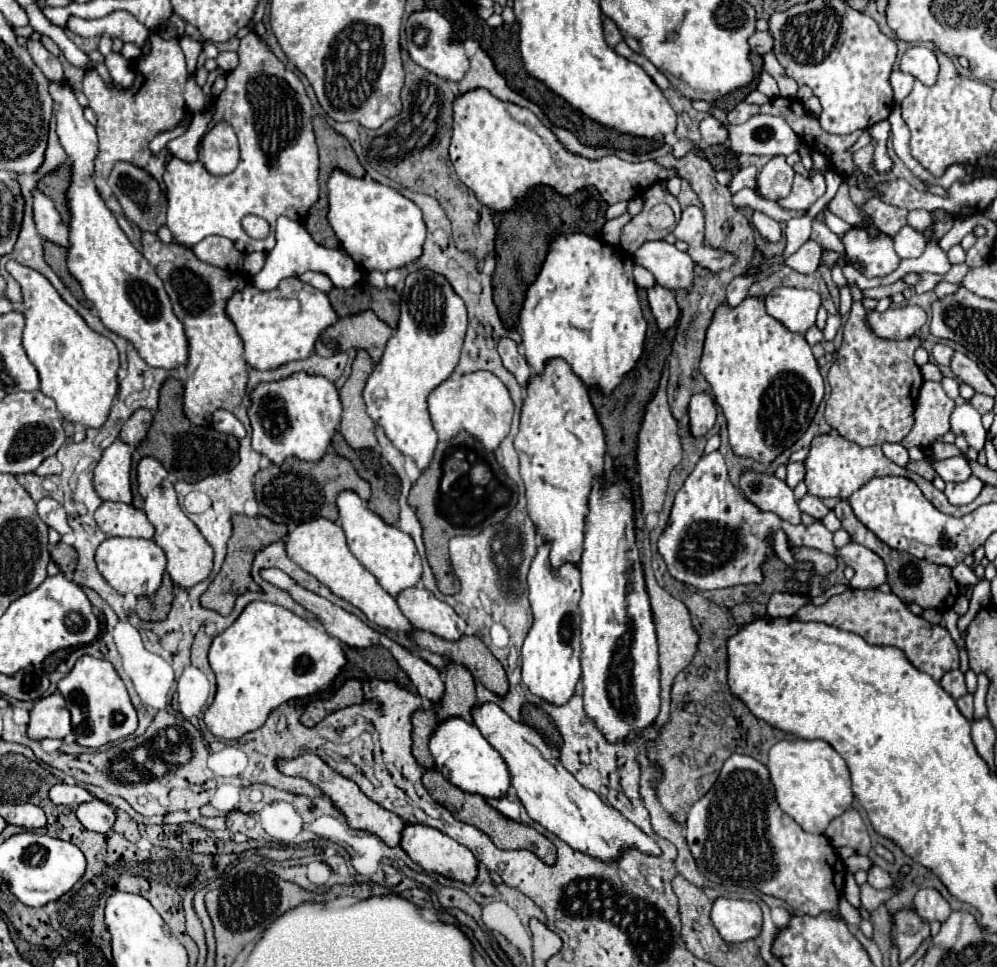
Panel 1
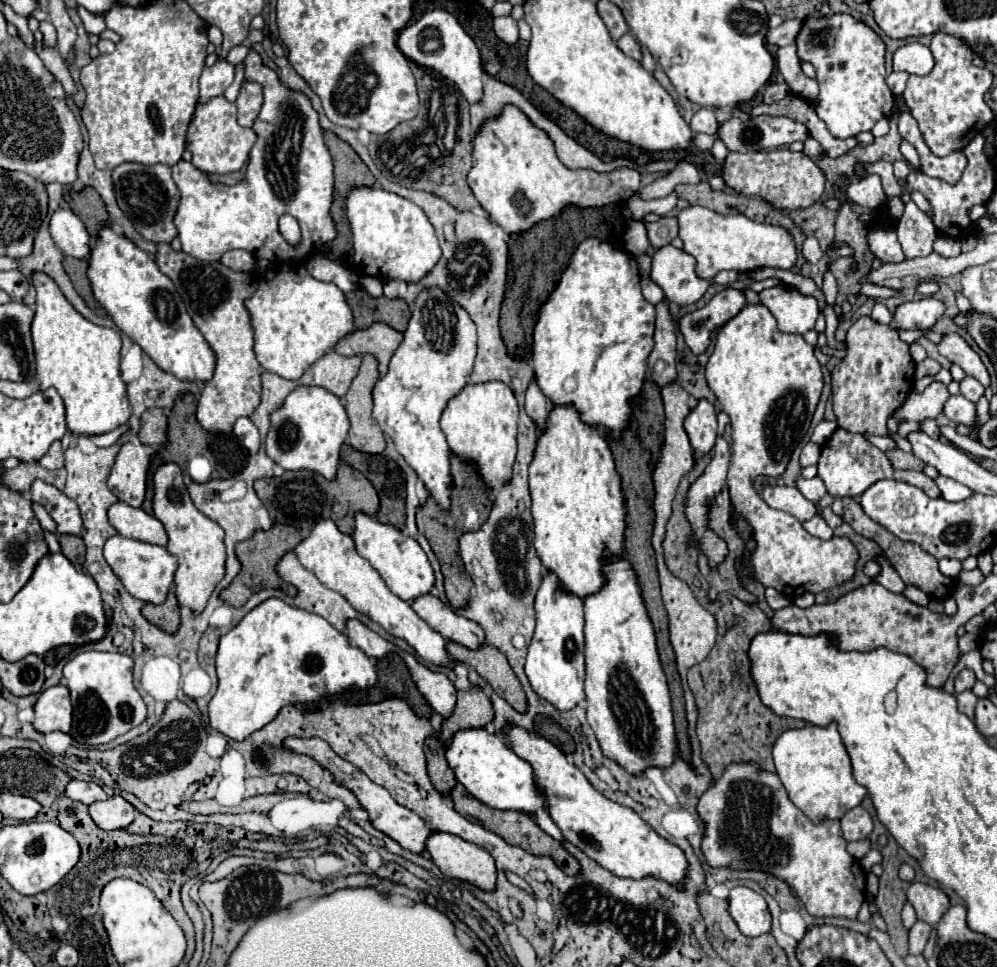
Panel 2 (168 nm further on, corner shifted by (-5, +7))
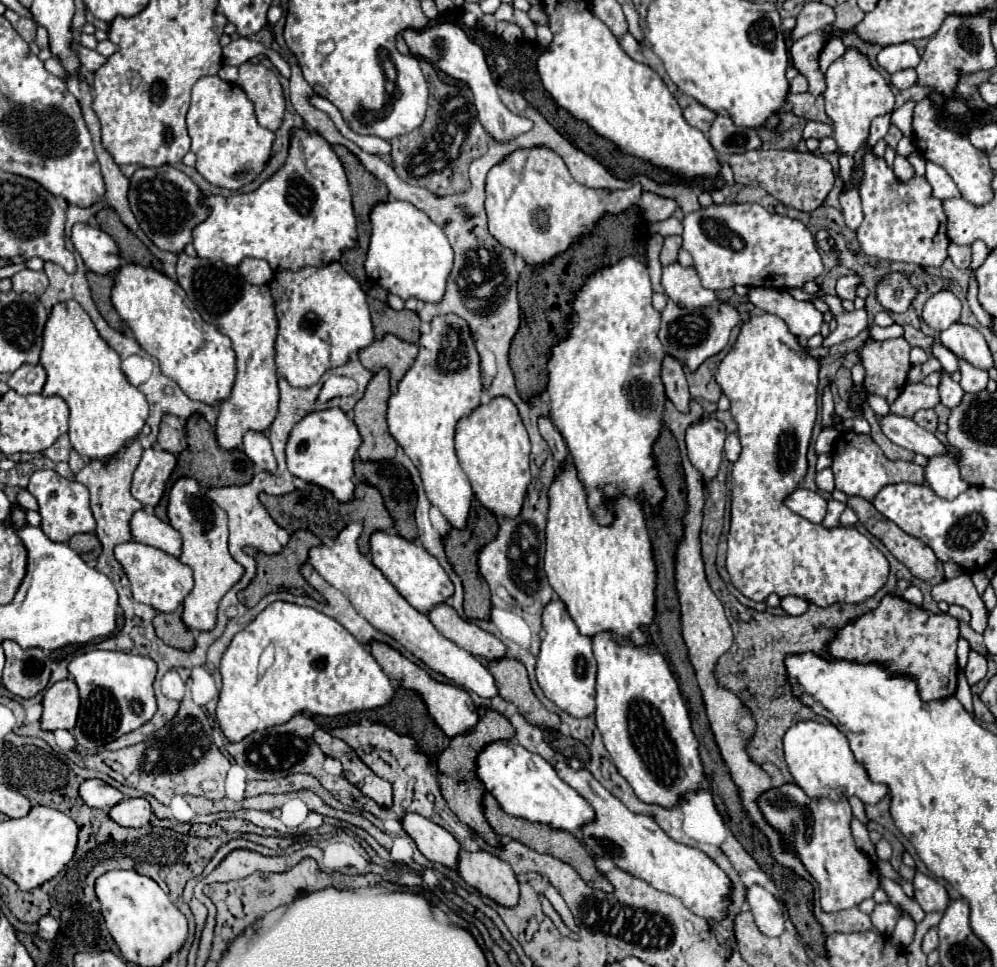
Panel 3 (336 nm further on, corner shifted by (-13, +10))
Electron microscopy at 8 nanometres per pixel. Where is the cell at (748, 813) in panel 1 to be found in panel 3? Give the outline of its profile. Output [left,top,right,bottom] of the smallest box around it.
[756,783,880,913]

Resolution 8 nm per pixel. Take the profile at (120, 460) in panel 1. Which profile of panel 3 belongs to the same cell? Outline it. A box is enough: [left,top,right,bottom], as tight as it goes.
[132,447,174,507]

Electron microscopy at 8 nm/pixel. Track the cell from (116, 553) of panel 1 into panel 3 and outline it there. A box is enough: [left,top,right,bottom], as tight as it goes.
[114,541,194,613]

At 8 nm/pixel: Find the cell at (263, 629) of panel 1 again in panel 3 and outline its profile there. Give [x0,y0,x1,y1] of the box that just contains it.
[216,601,394,743]

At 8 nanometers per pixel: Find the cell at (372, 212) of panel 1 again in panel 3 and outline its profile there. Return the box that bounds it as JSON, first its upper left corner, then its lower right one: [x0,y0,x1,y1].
[364,199,454,303]

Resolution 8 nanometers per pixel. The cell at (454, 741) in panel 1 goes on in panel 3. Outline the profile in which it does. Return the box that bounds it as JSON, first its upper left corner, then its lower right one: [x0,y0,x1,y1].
[476,739,594,831]

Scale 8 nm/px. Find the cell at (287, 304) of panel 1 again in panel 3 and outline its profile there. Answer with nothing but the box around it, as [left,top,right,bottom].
[268,263,374,387]

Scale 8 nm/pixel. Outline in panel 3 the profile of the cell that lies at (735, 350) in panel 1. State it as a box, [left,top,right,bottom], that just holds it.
[716,313,888,607]

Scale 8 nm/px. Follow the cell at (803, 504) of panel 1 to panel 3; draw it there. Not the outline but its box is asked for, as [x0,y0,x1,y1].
[816,469,834,491]

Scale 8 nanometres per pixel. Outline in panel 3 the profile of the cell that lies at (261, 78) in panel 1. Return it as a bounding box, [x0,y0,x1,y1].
[192,129,356,271]

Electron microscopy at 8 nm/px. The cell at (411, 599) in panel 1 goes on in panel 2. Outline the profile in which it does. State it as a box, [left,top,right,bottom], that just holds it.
[412,594,486,650]

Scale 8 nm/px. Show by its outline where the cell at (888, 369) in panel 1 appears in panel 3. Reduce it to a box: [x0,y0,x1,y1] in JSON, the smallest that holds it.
[850,337,912,415]

